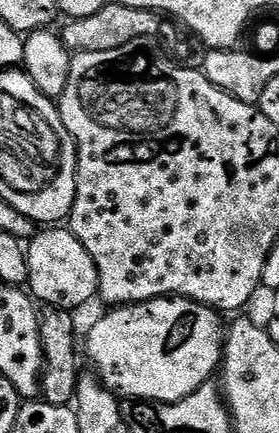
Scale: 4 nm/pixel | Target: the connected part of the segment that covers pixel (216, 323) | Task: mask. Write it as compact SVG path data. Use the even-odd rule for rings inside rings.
M159 298L142 304L118 306L102 316L84 336L84 356L90 359L93 371L111 392L122 398L144 400L155 404L175 404L219 371L224 347L223 317L213 308L185 298Z

